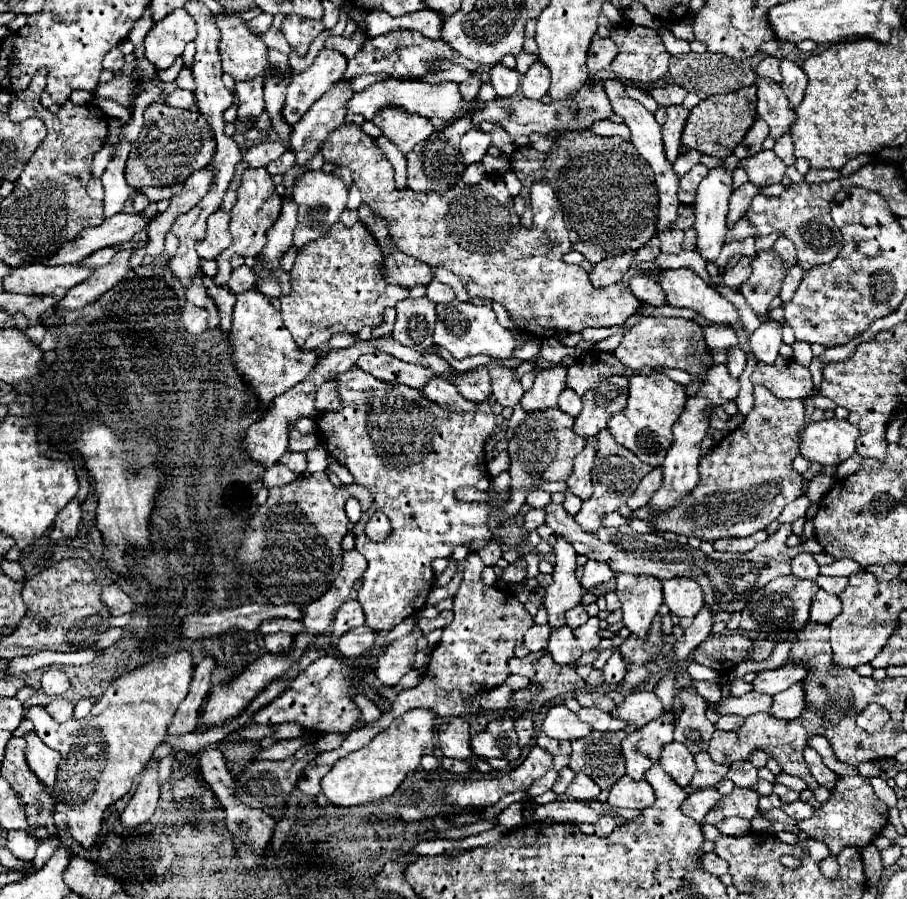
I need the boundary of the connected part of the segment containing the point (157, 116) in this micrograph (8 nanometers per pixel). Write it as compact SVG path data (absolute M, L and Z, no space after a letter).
M154 103L144 111L144 129L132 143L124 177L134 189L144 189L150 185L170 187L186 181L190 173L206 167L214 153L216 139L204 115L194 109L172 109L162 103Z

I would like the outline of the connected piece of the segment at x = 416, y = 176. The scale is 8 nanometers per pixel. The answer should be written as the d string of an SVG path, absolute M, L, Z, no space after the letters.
M468 115L464 119L458 119L452 127L446 127L444 131L434 131L432 137L428 137L424 143L416 145L412 153L406 155L408 161L408 189L422 191L422 193L444 193L450 191L464 173L464 163L460 155L460 137L472 127L472 119Z

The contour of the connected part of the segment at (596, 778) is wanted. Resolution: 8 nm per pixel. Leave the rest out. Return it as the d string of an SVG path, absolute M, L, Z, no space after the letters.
M592 731L584 739L572 741L570 769L584 771L600 789L610 789L624 775L624 755L620 741L624 731Z

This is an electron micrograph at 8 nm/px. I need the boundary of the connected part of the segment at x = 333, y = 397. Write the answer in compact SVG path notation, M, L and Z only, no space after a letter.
M324 383L320 389L318 389L318 395L316 395L316 409L318 411L338 411L340 409L340 399L338 399L338 393L336 393L336 387L330 385L330 383Z

